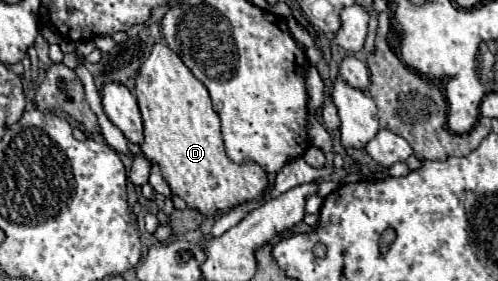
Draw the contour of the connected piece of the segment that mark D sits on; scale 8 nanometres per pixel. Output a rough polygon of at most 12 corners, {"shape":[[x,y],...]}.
{"shape":[[163,43],[135,77],[141,151],[203,215],[263,195],[205,85]]}

